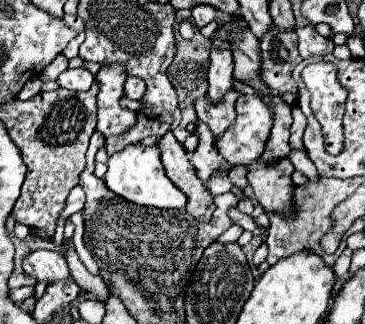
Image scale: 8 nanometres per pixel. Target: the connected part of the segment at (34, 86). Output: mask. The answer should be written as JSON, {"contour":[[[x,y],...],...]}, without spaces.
{"contour":[[[40,77],[30,79],[19,93],[18,99],[25,101],[32,98],[34,95],[41,92],[43,84],[44,81]]]}

